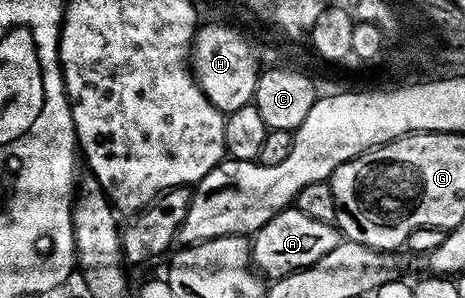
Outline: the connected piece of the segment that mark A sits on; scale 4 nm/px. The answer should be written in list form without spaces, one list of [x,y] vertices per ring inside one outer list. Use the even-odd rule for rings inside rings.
[[[282,209],[260,227],[252,237],[252,261],[259,274],[270,279],[285,277],[288,273],[295,273],[298,269],[306,269],[320,260],[332,247],[336,247],[340,240],[340,233],[331,223],[320,223],[320,219],[311,219],[304,215],[304,211]]]

